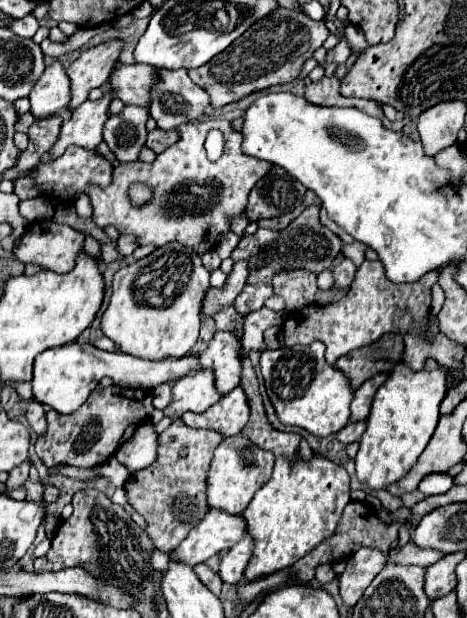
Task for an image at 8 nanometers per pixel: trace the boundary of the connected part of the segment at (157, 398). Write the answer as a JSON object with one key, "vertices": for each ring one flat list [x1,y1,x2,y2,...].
{"vertices":[[164,383,164,385,160,385,160,387,154,391,154,399,152,399,154,409,164,409,164,407,170,403,170,399,172,399,170,391,172,391,172,385,170,385,170,383]]}

